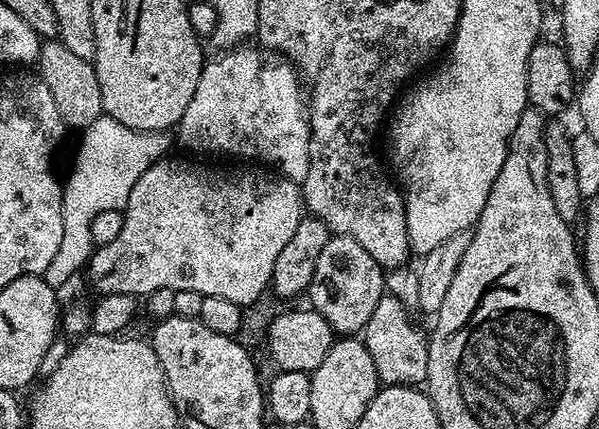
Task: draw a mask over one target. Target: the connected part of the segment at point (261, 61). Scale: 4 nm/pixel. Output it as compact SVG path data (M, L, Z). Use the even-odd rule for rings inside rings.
M237 45L217 54L220 55L217 59L209 58L205 62L194 97L190 97L190 105L186 105L186 113L182 113L180 118L178 143L204 155L257 159L260 162L257 164L283 175L285 179L303 181L308 172L308 142L312 139L312 128L308 125L302 80L291 63L280 57L269 57L255 46L248 46L252 45Z

